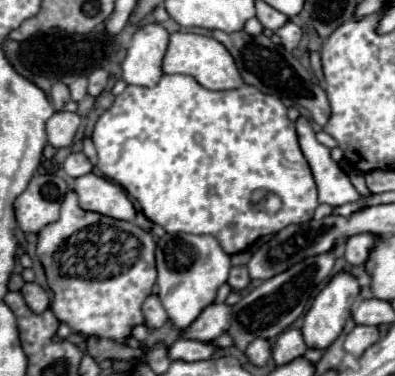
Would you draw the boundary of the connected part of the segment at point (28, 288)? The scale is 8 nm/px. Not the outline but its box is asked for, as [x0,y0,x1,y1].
[21,283,49,313]

